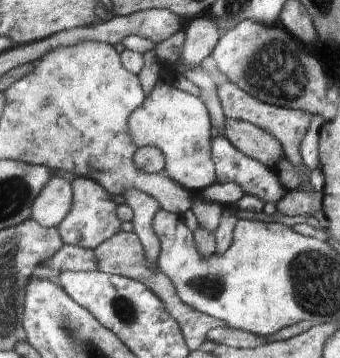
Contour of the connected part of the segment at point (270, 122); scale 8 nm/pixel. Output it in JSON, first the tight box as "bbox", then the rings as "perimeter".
{"bbox":[217,81,314,166],"perimeter":[[[230,81],[217,85],[217,95],[219,96],[219,101],[226,118],[243,120],[259,126],[262,130],[265,130],[268,134],[279,140],[284,156],[292,164],[296,166],[304,165],[302,164],[298,148],[300,148],[302,139],[306,136],[306,132],[308,132],[310,120],[314,116],[312,113],[262,102],[260,99],[254,98],[254,96],[240,90]]]}

